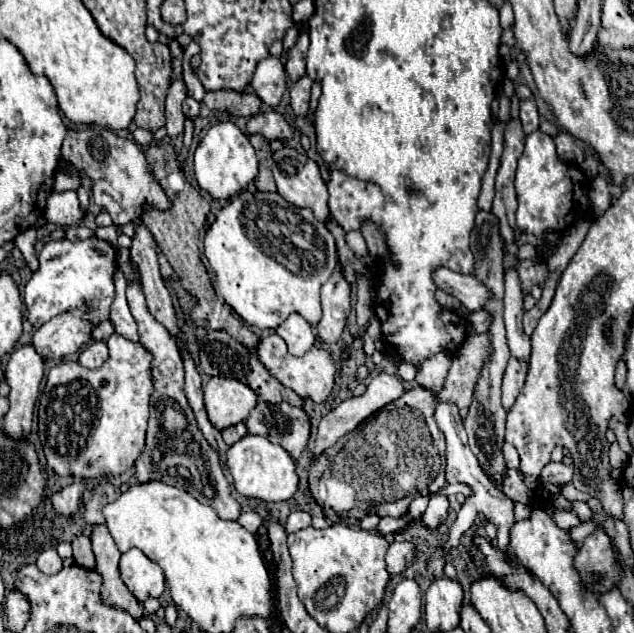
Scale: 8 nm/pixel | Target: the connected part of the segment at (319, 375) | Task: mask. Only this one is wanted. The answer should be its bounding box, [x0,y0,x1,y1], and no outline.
[257,333,337,403]

